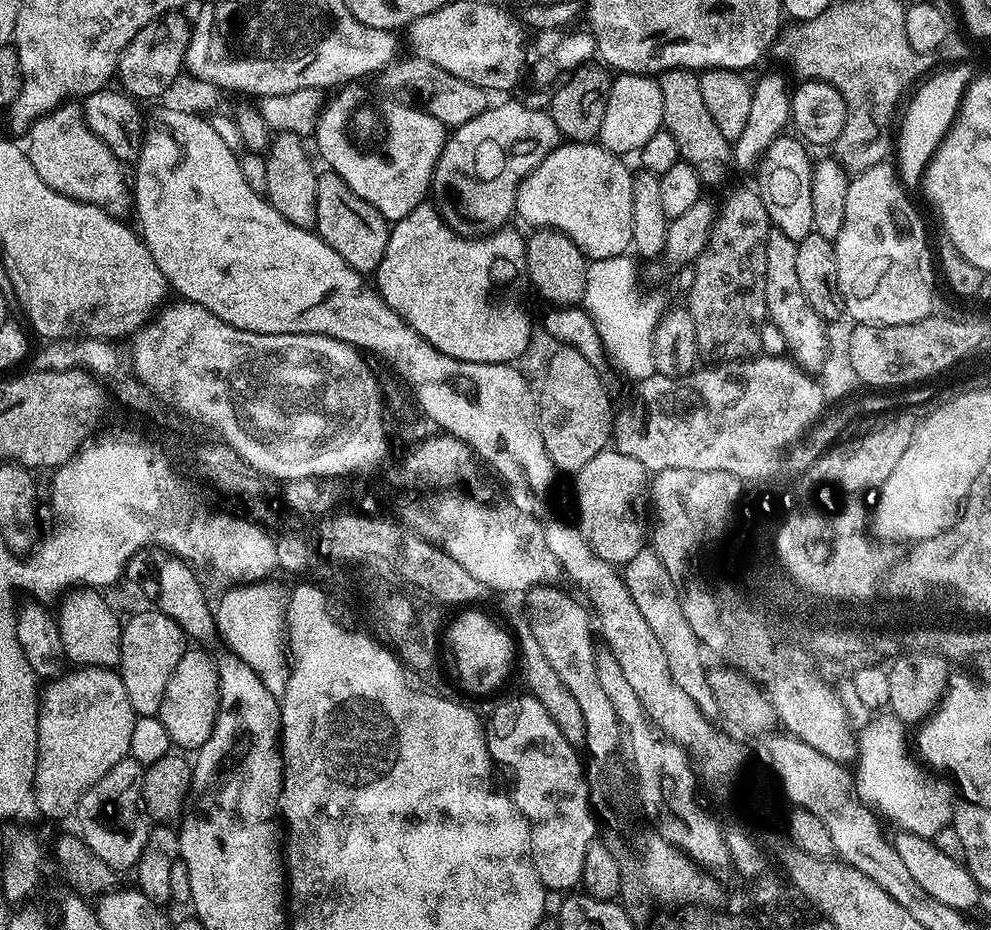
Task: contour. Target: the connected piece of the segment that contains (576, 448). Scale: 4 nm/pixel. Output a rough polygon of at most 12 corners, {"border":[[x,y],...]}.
{"border":[[575,347],[556,348],[538,396],[561,473],[609,447],[608,388]]}

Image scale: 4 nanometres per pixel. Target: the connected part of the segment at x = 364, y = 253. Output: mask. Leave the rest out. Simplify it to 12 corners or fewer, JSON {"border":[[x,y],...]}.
{"border":[[331,170],[318,182],[316,232],[361,274],[390,226]]}

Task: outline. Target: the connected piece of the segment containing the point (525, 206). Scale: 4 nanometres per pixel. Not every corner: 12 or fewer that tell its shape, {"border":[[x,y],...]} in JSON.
{"border":[[561,143],[516,191],[515,215],[589,261],[632,245],[633,169]]}

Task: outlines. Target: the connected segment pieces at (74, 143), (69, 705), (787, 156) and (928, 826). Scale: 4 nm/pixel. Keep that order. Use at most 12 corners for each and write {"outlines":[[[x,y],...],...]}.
{"outlines":[[[63,102],[28,129],[38,178],[73,200],[123,198],[125,165]],[[119,671],[43,689],[32,796],[52,820],[128,756]],[[781,134],[760,160],[768,219],[797,241],[814,226],[809,145]],[[891,714],[858,732],[863,804],[931,838],[953,785],[912,764]]]}

